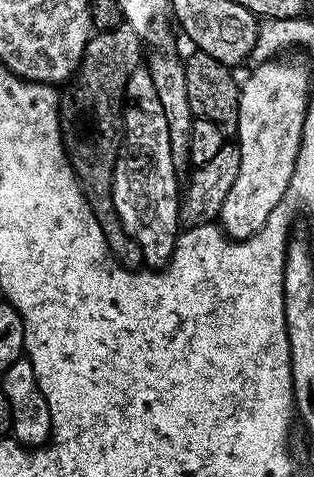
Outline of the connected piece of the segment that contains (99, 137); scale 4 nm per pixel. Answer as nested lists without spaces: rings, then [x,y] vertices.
[[[125,23],[120,27],[112,27],[112,31],[95,32],[86,44],[82,64],[72,78],[74,90],[67,97],[65,94],[64,108],[60,113],[70,166],[78,176],[78,184],[86,195],[88,207],[92,215],[96,215],[96,223],[114,258],[125,269],[137,270],[144,265],[142,252],[128,231],[124,231],[114,202],[114,168],[122,149],[123,130],[114,129],[113,121],[117,113],[119,116],[132,71],[143,64],[142,41],[140,34]]]

